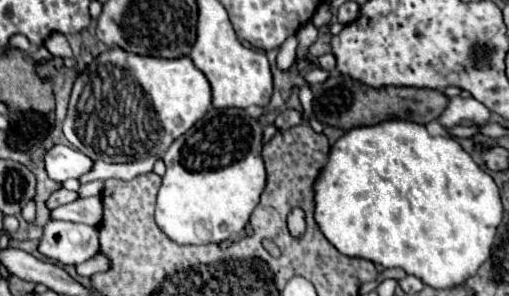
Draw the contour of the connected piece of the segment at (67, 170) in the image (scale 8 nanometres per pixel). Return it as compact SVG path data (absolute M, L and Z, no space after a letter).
M53 145L45 155L45 169L53 181L63 183L65 179L73 177L79 179L81 175L89 173L93 161L77 149L67 145Z

